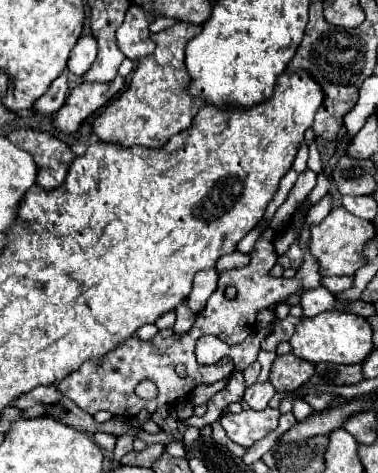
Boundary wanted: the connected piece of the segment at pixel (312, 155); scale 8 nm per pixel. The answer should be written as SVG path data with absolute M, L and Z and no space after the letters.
M315 138L309 146L309 158L307 162L307 168L314 171L316 174L319 174L323 170L318 146L319 142L317 138Z

